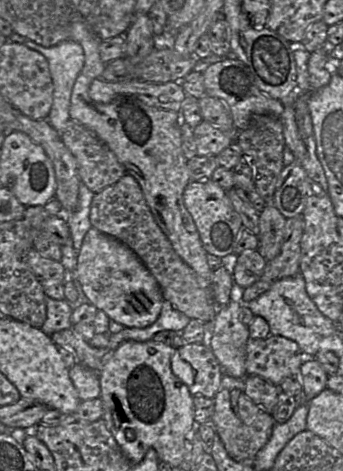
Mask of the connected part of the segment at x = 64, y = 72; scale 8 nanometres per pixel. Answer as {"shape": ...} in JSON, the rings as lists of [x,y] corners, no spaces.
{"shape":[[[29,39],[22,44],[41,53],[48,61],[54,92],[47,121],[61,135],[70,119],[72,89],[84,65],[84,50],[70,39],[52,47],[43,47]]]}

